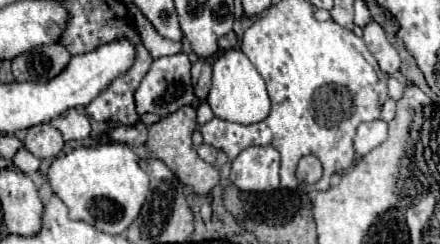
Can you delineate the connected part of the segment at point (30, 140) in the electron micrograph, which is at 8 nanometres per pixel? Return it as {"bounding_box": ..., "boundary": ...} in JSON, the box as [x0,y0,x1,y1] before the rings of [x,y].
{"bounding_box":[23,124,65,158],"boundary":[[[51,124],[31,126],[23,142],[25,142],[25,148],[37,158],[55,158],[65,146],[61,132]]]}

